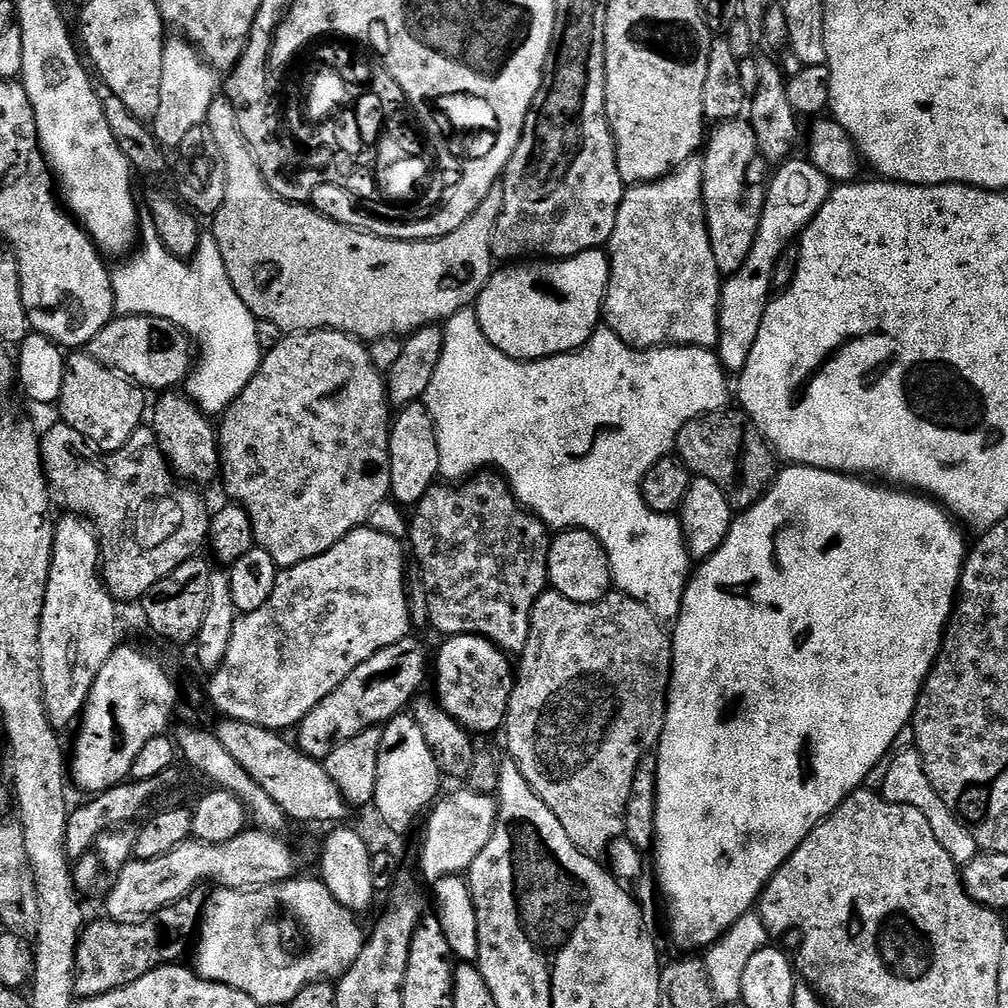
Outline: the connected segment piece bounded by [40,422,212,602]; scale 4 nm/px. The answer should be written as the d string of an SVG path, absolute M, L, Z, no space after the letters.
M55 422L43 429L40 436L40 457L44 463L44 476L48 480L48 491L57 505L69 513L94 522L96 535L100 538L100 562L102 579L112 599L143 601L144 595L166 574L174 574L182 562L193 559L200 547L208 544L210 530L210 507L199 496L197 489L185 486L168 466L168 459L158 446L158 438L151 427L141 426L122 446L122 450L107 454L89 444L86 437L78 434L69 424Z

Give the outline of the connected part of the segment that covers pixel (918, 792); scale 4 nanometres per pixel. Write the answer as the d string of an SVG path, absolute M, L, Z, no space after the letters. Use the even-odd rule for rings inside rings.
M915 748L897 751L888 760L882 795L885 800L895 804L914 806L914 810L922 810L922 814L926 814L926 822L930 822L930 830L934 830L934 838L938 838L938 842L942 842L946 854L950 854L950 858L956 865L969 864L975 856L980 855L982 849L978 846L978 842L974 842L974 834L950 811L946 802L942 802L942 798L938 798L934 786L930 786L930 778L926 778L924 763Z

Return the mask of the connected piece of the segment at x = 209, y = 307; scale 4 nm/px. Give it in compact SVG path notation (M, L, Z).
M141 223L138 236L142 244L144 240L144 249L129 255L125 264L111 269L116 312L161 316L181 328L198 345L198 355L182 385L183 391L205 414L222 414L246 390L250 378L258 374L262 359L261 325L246 302L238 298L226 274L226 262L222 262L219 254L212 256L216 272L195 272L191 263L168 252L152 223Z

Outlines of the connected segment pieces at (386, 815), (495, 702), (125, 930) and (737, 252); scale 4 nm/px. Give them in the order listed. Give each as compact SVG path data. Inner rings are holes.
M411 714L395 716L383 725L382 750L378 754L378 790L374 809L392 832L408 832L416 819L435 805L440 792L442 773L435 754L422 734L422 726Z
M452 634L434 656L434 680L438 703L450 718L459 720L469 733L496 732L505 727L512 687L516 684L514 664L509 653L503 652L486 636Z
M185 898L175 904L161 908L155 913L153 928L139 928L136 922L128 923L111 918L85 923L80 933L76 951L77 997L101 996L110 990L118 990L130 982L150 974L156 968L177 963L184 951L189 951L202 915L201 901Z
M747 119L725 120L717 123L711 129L702 152L704 165L704 213L710 234L710 250L714 250L714 262L718 262L721 277L733 276L746 262L750 250L754 246L754 238L758 234L758 226L764 209L764 194L766 191L766 161L760 154L760 147L751 123Z

